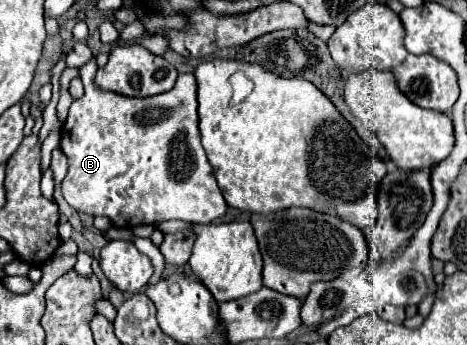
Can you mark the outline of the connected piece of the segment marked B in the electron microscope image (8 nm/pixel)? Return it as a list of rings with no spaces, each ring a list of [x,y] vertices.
[[[93,60],[81,66],[85,94],[71,104],[69,116],[61,128],[61,150],[69,158],[69,172],[61,182],[61,192],[69,206],[79,214],[107,216],[115,226],[123,228],[157,224],[161,220],[209,224],[221,218],[227,210],[227,202],[219,192],[211,164],[201,146],[195,76],[179,74],[175,86],[169,92],[133,98],[97,88],[95,72],[97,66]]]

